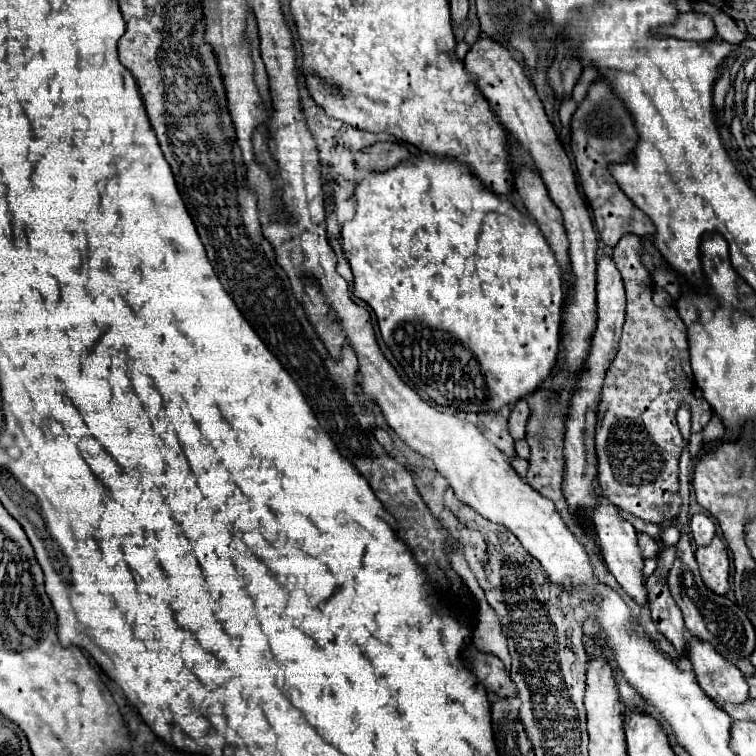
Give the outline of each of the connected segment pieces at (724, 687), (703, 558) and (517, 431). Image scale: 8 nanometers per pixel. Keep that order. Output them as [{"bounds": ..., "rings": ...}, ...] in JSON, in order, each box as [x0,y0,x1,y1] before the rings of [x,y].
[{"bounds":[688,637,748,703],"rings":[[[690,637],[688,659],[702,691],[714,703],[744,703],[748,699],[748,683],[742,671],[728,663],[708,641]]]},{"bounds":[696,537,730,595],"rings":[[[714,537],[708,547],[698,547],[696,559],[700,565],[704,585],[714,593],[726,595],[730,589],[730,583],[728,583],[730,563],[728,563],[726,545],[720,541],[720,537]]]},{"bounds":[508,399,530,439],"rings":[[[520,399],[520,401],[512,407],[512,411],[510,411],[510,419],[508,419],[508,429],[510,429],[510,435],[512,435],[514,439],[524,439],[524,435],[526,435],[526,421],[528,421],[528,415],[530,415],[528,405],[526,405],[524,399]]]}]

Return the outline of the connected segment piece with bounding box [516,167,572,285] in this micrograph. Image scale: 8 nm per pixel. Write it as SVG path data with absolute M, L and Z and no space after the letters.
M522 167L516 173L516 191L522 197L530 217L538 223L540 231L544 233L552 253L556 255L560 263L564 281L570 285L572 269L570 269L570 259L568 259L568 237L562 225L562 213L550 199L546 185L534 171L530 171L528 167Z

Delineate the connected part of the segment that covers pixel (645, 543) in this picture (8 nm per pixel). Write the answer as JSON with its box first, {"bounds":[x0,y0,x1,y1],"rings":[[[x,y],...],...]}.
{"bounds":[638,533,656,559],"rings":[[[638,533],[638,545],[640,545],[640,553],[648,559],[648,557],[656,557],[656,539],[652,539],[646,533]]]}

